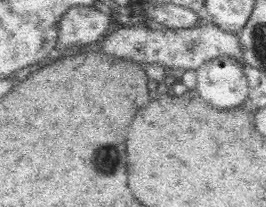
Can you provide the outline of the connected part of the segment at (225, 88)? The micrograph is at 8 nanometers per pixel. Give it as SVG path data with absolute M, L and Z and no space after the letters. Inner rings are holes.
M216 57L204 62L197 72L197 92L214 108L239 107L249 97L244 67L232 57Z

